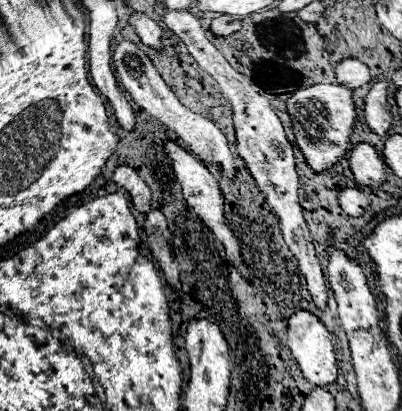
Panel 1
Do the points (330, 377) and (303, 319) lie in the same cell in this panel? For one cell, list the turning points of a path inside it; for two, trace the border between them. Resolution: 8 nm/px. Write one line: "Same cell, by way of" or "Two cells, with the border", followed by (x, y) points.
Same cell, by way of (312, 351)

